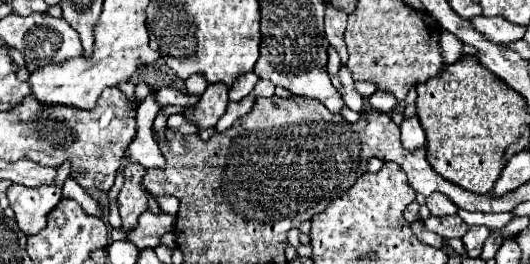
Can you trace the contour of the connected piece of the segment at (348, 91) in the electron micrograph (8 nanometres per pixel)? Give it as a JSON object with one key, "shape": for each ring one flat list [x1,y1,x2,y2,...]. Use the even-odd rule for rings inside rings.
{"shape":[[342,73,342,75,340,75,340,81,342,81,340,95,342,95,344,103,346,103,346,105,348,105,352,111,360,113,360,111,364,109,364,99,362,99,362,95,356,91,352,75,350,75,350,73]]}

